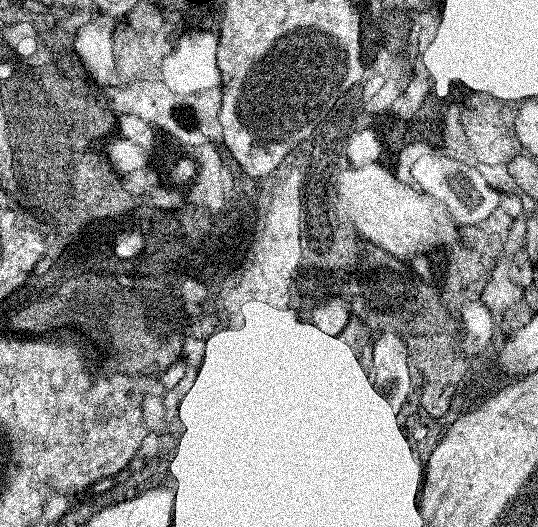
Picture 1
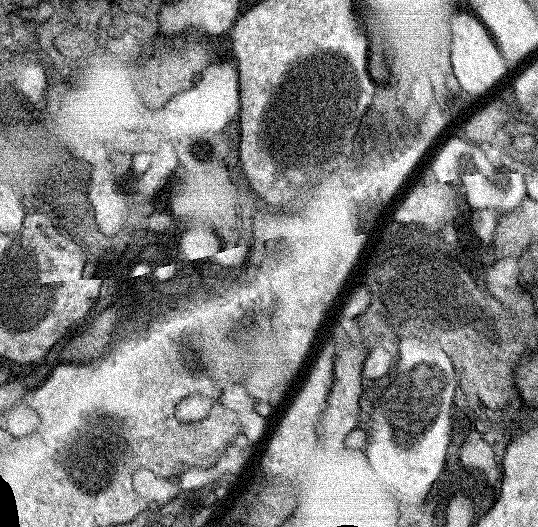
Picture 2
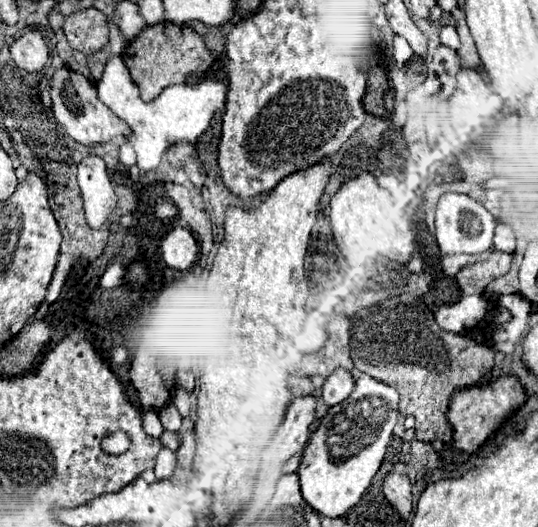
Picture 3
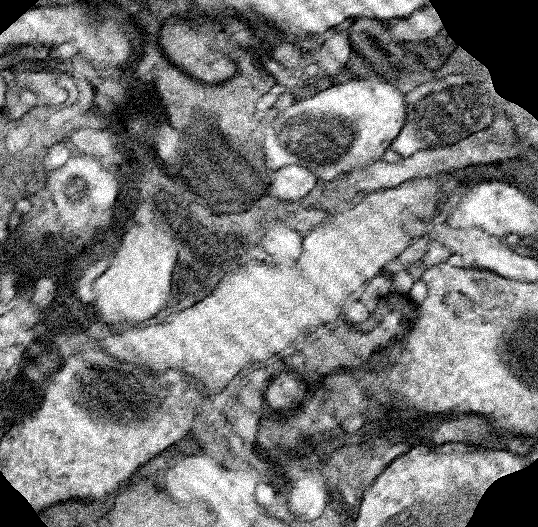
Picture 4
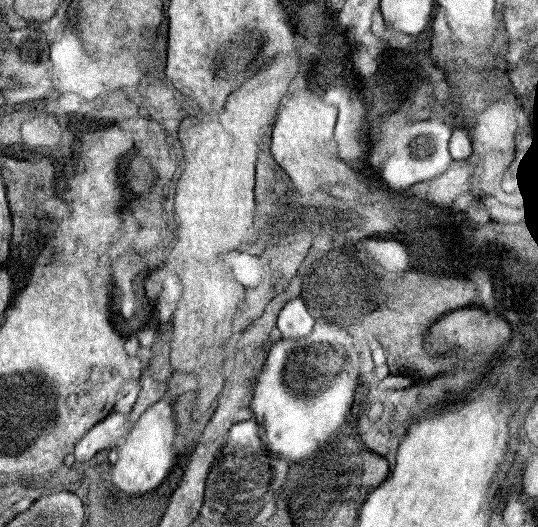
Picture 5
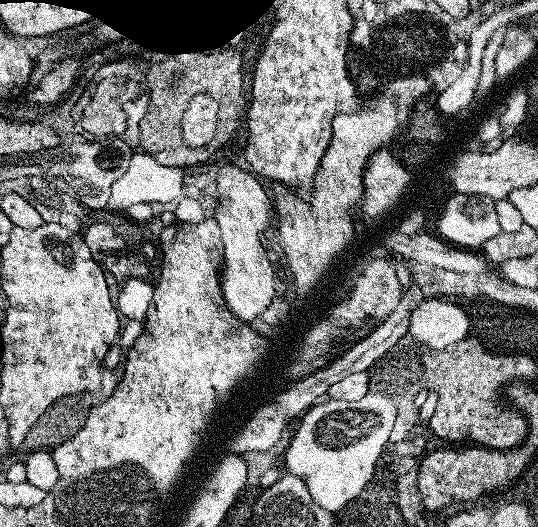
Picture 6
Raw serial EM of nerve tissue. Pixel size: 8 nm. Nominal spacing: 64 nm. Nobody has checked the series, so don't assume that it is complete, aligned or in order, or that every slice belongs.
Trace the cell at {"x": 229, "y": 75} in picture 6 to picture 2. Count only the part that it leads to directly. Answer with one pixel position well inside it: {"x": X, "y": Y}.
{"x": 166, "y": 68}

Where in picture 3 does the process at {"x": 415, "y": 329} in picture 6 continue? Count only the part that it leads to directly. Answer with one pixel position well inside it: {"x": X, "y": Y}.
{"x": 469, "y": 311}

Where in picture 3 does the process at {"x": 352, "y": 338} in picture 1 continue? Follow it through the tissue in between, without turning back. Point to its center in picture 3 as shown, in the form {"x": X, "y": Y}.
{"x": 287, "y": 444}

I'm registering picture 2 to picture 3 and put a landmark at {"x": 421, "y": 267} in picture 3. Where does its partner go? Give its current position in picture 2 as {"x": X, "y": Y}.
{"x": 453, "y": 225}

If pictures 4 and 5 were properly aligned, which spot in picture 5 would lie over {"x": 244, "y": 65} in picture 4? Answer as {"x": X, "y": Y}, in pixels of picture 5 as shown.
{"x": 424, "y": 363}

